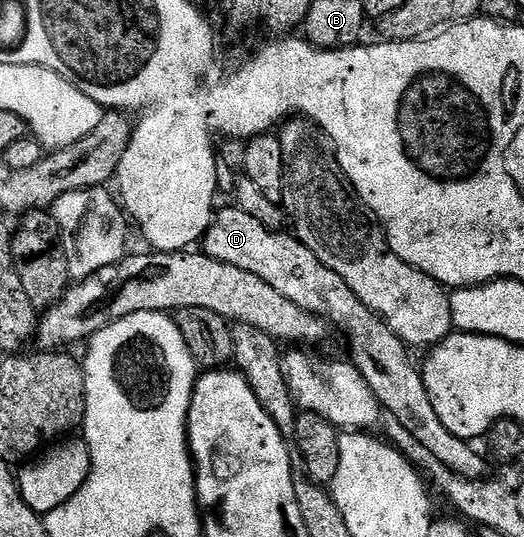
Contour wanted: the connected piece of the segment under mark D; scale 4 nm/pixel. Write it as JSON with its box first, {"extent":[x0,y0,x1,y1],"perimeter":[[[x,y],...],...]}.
{"extent":[204,206,487,480],"perimeter":[[[231,206],[231,208],[224,209],[223,212],[221,209],[210,221],[204,237],[204,251],[214,260],[232,266],[240,266],[240,270],[248,270],[248,274],[256,274],[260,278],[264,278],[264,282],[268,282],[268,286],[272,286],[272,290],[276,290],[276,294],[284,294],[284,298],[296,302],[296,306],[300,306],[300,310],[308,310],[308,314],[316,314],[321,320],[326,321],[327,325],[334,327],[335,324],[342,331],[343,338],[350,343],[349,363],[354,364],[356,370],[360,370],[364,382],[368,382],[368,386],[372,386],[372,394],[376,394],[376,398],[382,403],[382,411],[394,416],[396,422],[400,422],[400,426],[404,426],[404,430],[408,430],[408,434],[412,434],[412,438],[416,438],[416,442],[420,442],[420,446],[424,446],[424,450],[428,450],[428,454],[432,454],[444,466],[448,466],[448,470],[469,480],[483,479],[487,475],[487,457],[485,455],[482,457],[474,449],[473,443],[461,440],[448,430],[448,426],[444,426],[444,422],[440,422],[436,410],[432,410],[432,398],[428,398],[428,390],[424,386],[424,378],[419,365],[417,363],[414,365],[410,361],[411,349],[407,344],[376,313],[368,310],[368,306],[364,306],[364,302],[360,302],[360,298],[356,298],[356,294],[352,294],[348,282],[344,282],[344,278],[340,278],[340,274],[336,274],[336,270],[328,270],[328,266],[324,266],[324,262],[320,262],[320,258],[316,258],[316,254],[312,254],[312,250],[308,250],[308,246],[299,242],[297,236],[293,234],[285,236],[284,233],[285,231],[282,230],[271,230],[260,226],[260,222],[256,222],[256,218],[244,214],[242,208]]]}

